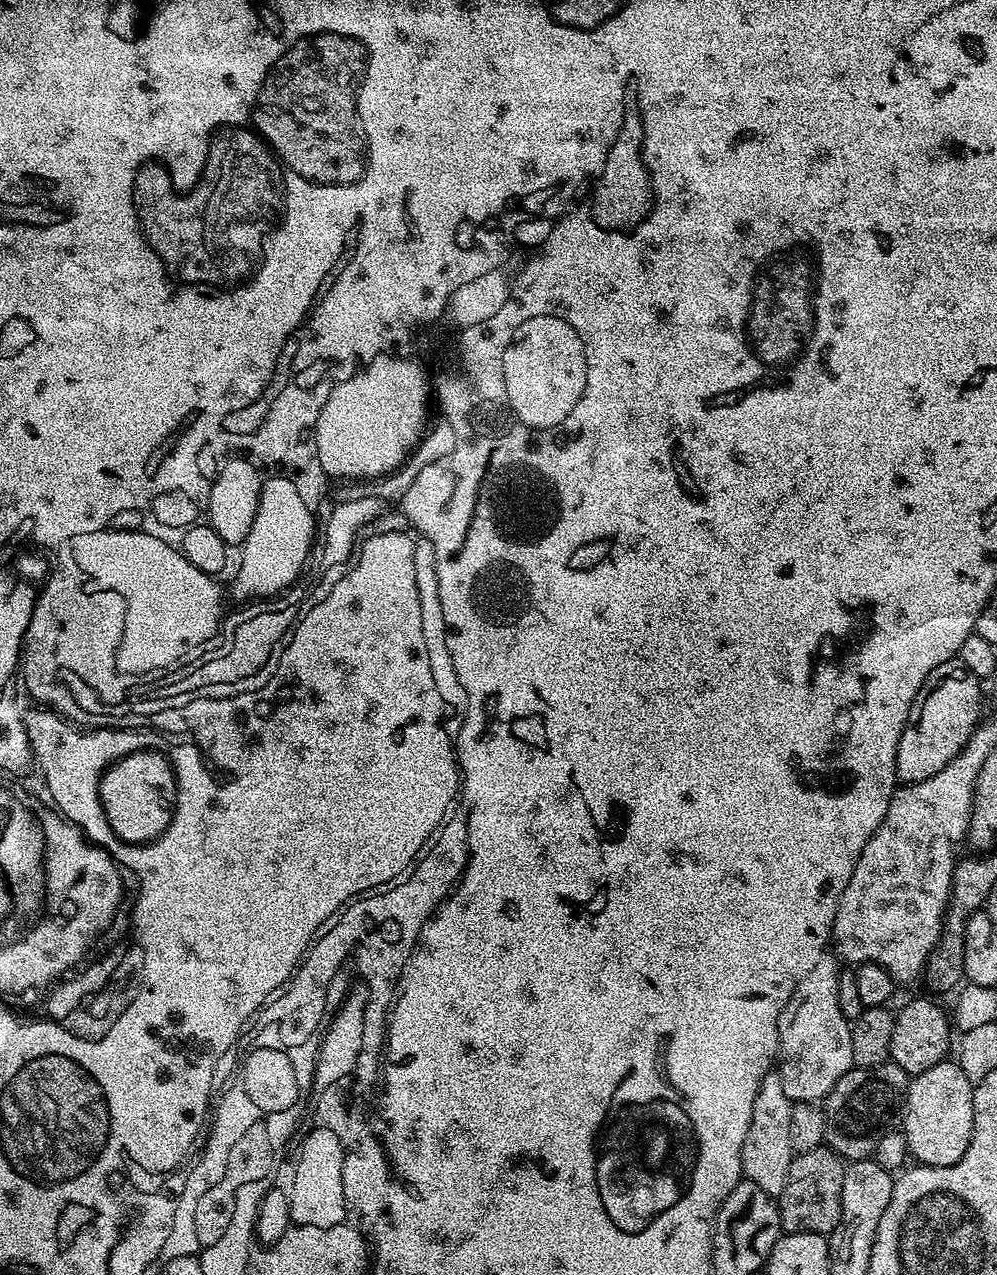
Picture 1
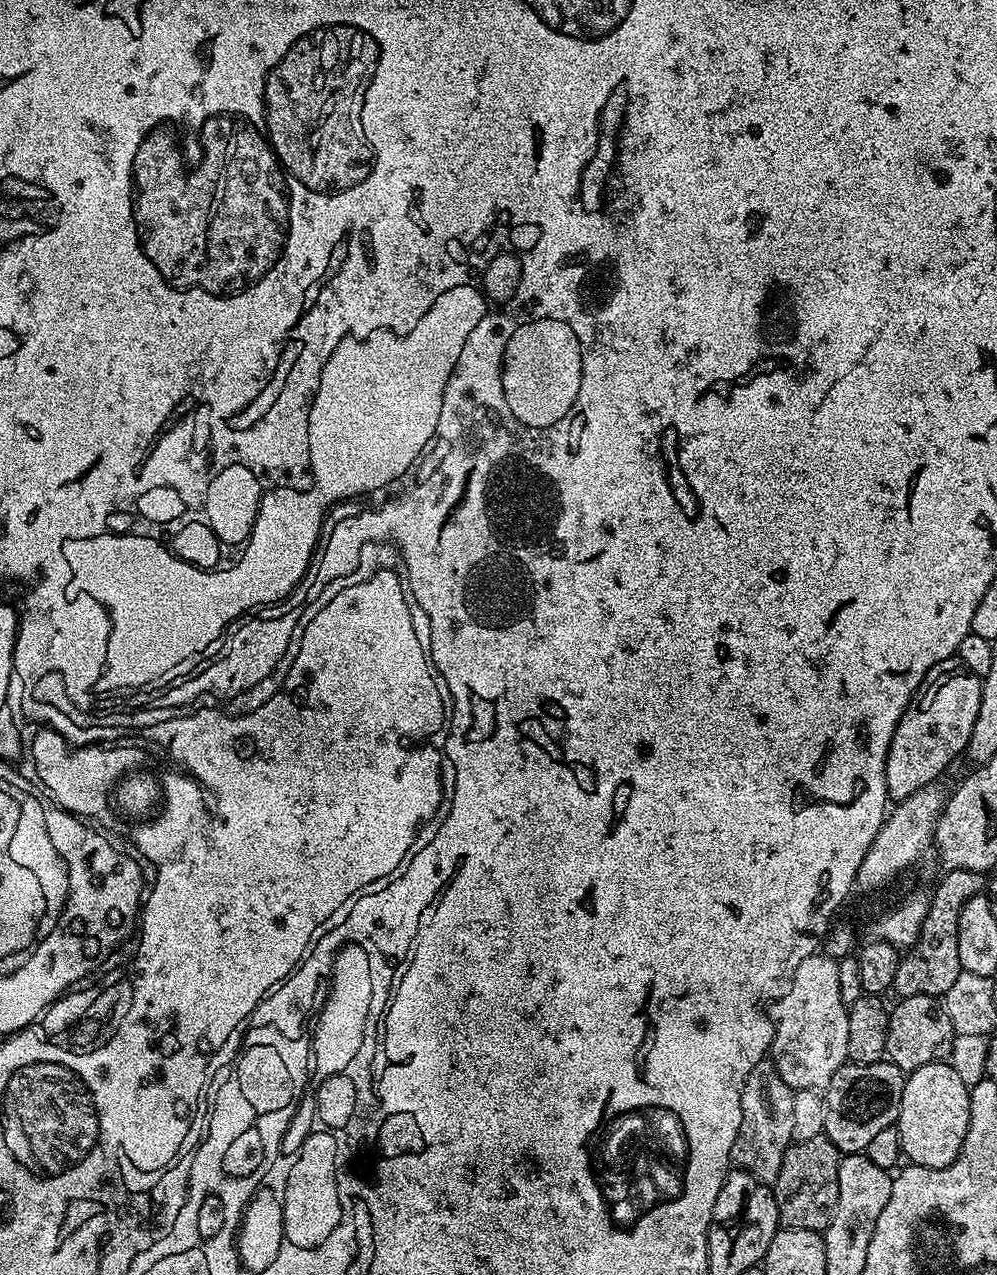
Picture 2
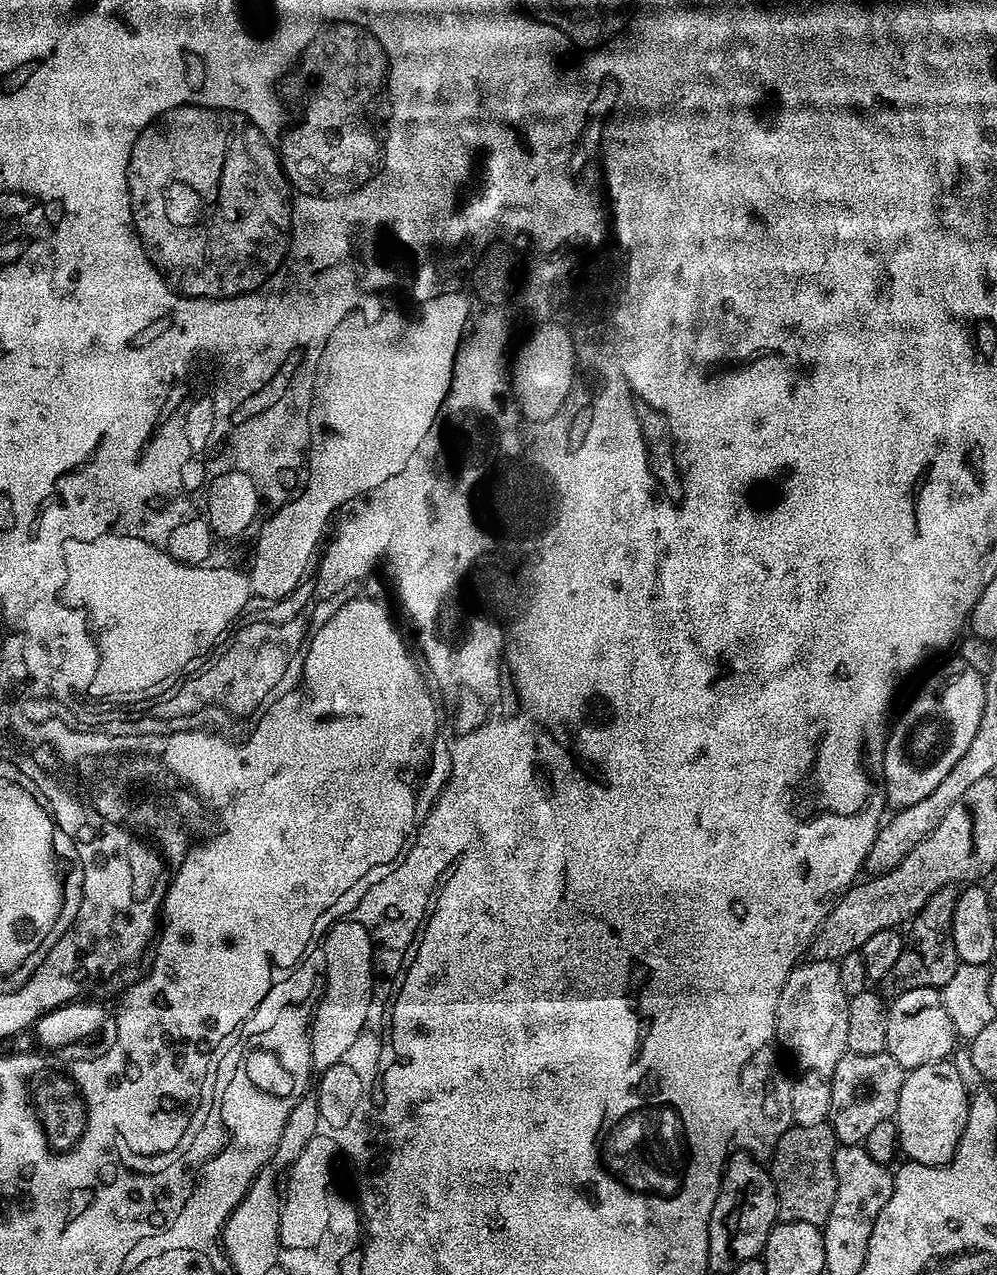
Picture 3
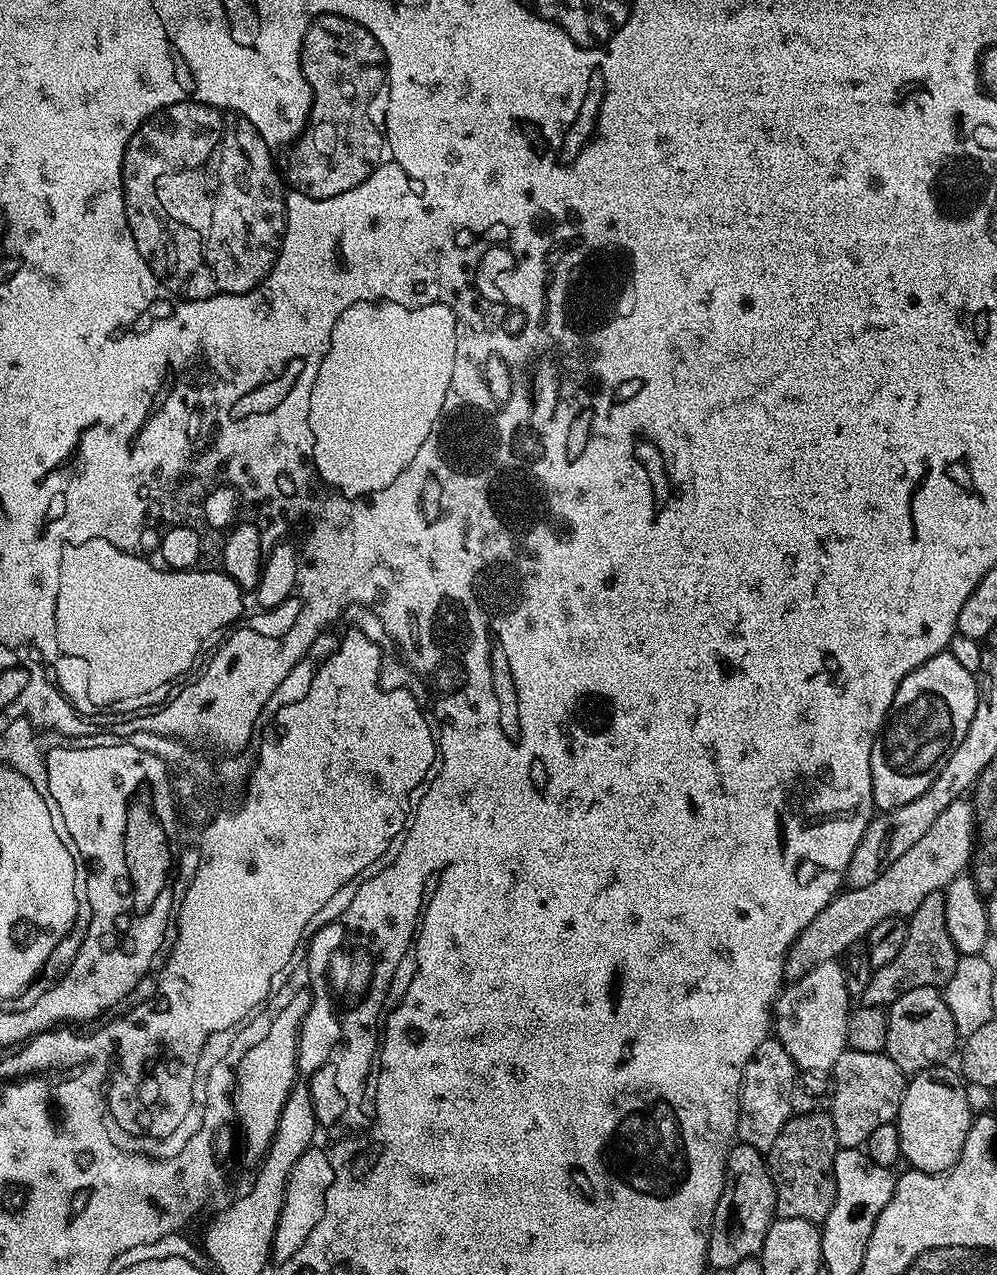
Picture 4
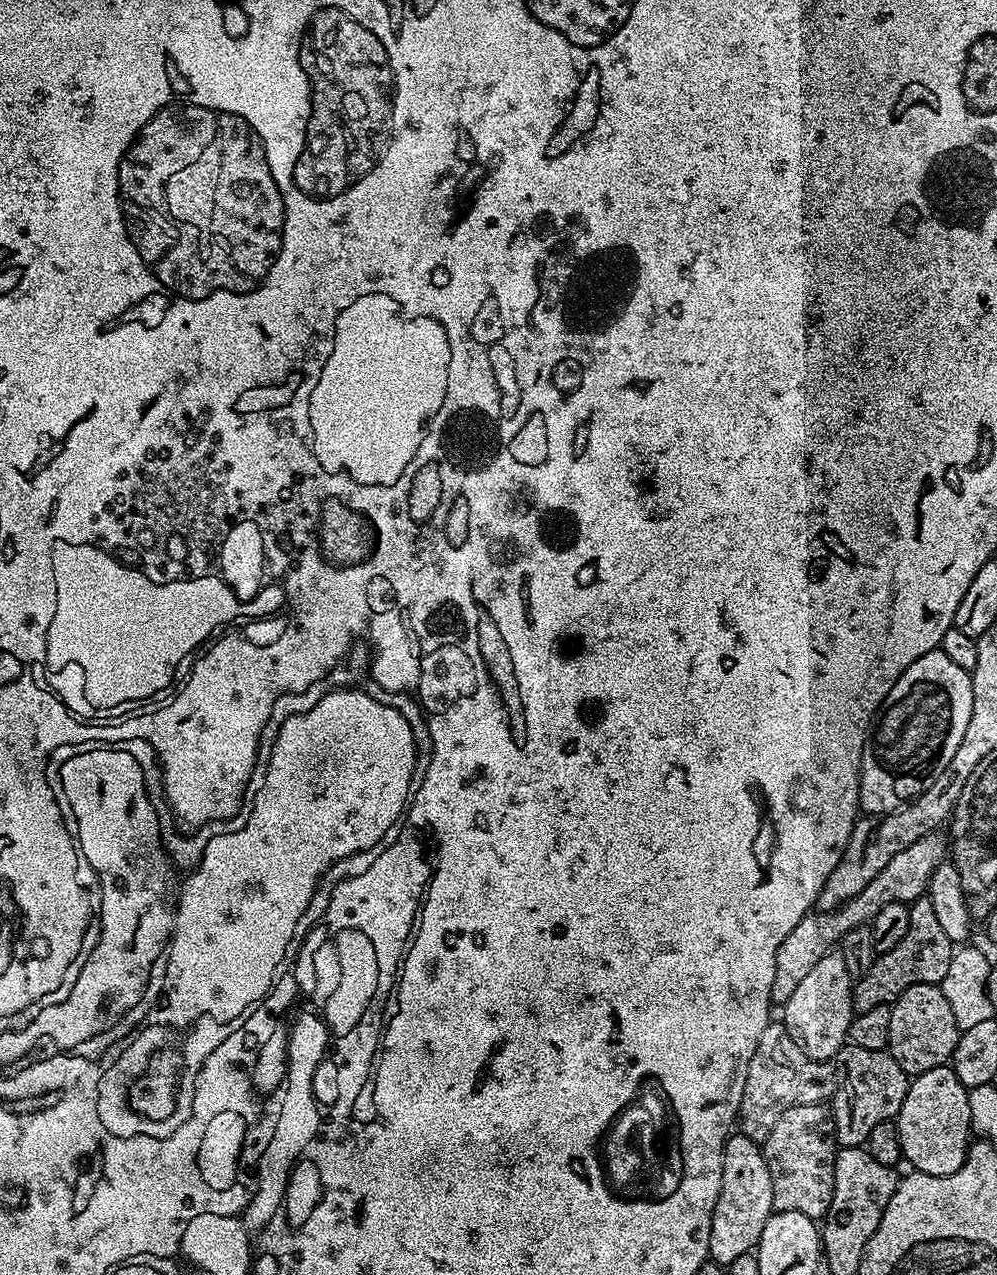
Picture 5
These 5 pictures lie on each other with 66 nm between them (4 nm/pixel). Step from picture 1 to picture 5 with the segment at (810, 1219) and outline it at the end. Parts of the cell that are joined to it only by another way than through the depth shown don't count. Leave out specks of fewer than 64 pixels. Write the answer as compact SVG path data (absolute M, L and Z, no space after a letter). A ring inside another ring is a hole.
M789 1103L782 1118L774 1130L762 1141L766 1170L770 1170L772 1183L772 1210L773 1212L793 1212L806 1214L806 1218L819 1221L827 1216L830 1202L834 1198L834 1166L838 1145L836 1142L836 1123L832 1117L832 1110L828 1104L798 1104Z

